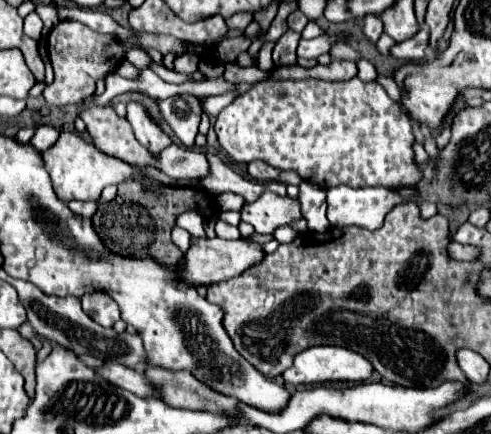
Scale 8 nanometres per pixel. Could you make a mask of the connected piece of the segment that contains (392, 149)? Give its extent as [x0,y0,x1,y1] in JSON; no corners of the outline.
[215,78,421,188]

